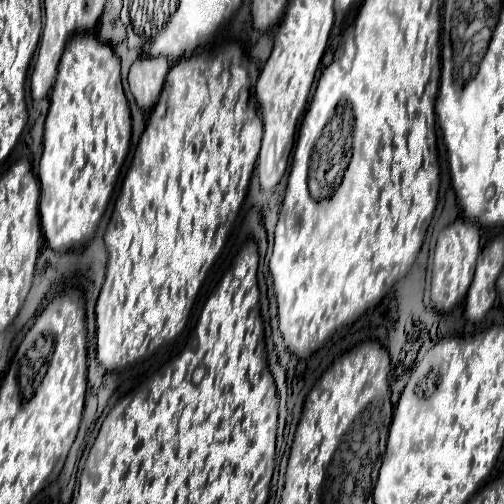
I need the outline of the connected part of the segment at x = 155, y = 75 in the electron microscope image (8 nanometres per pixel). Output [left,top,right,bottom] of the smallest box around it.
[128,56,170,110]

